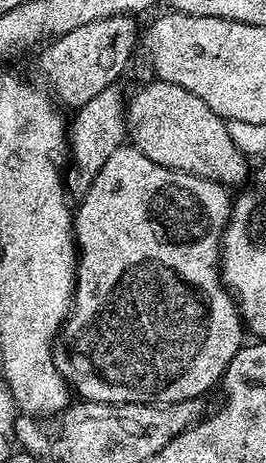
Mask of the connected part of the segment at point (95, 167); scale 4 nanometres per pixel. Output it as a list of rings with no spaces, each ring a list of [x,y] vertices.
[[[117,85],[107,87],[91,99],[91,103],[83,103],[81,108],[72,114],[71,124],[67,129],[67,149],[71,154],[73,170],[67,173],[67,189],[70,194],[84,195],[91,187],[95,175],[103,171],[103,163],[111,159],[118,147],[126,144],[126,94],[120,93]]]

